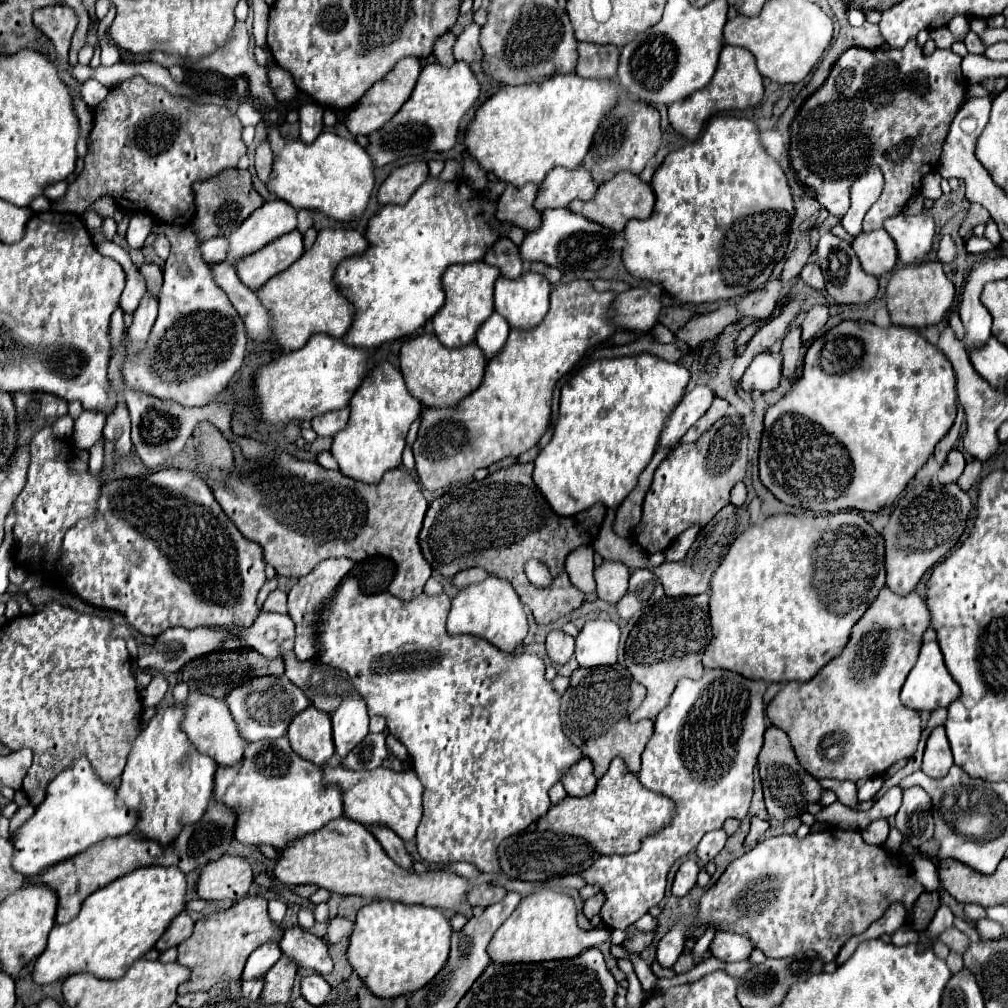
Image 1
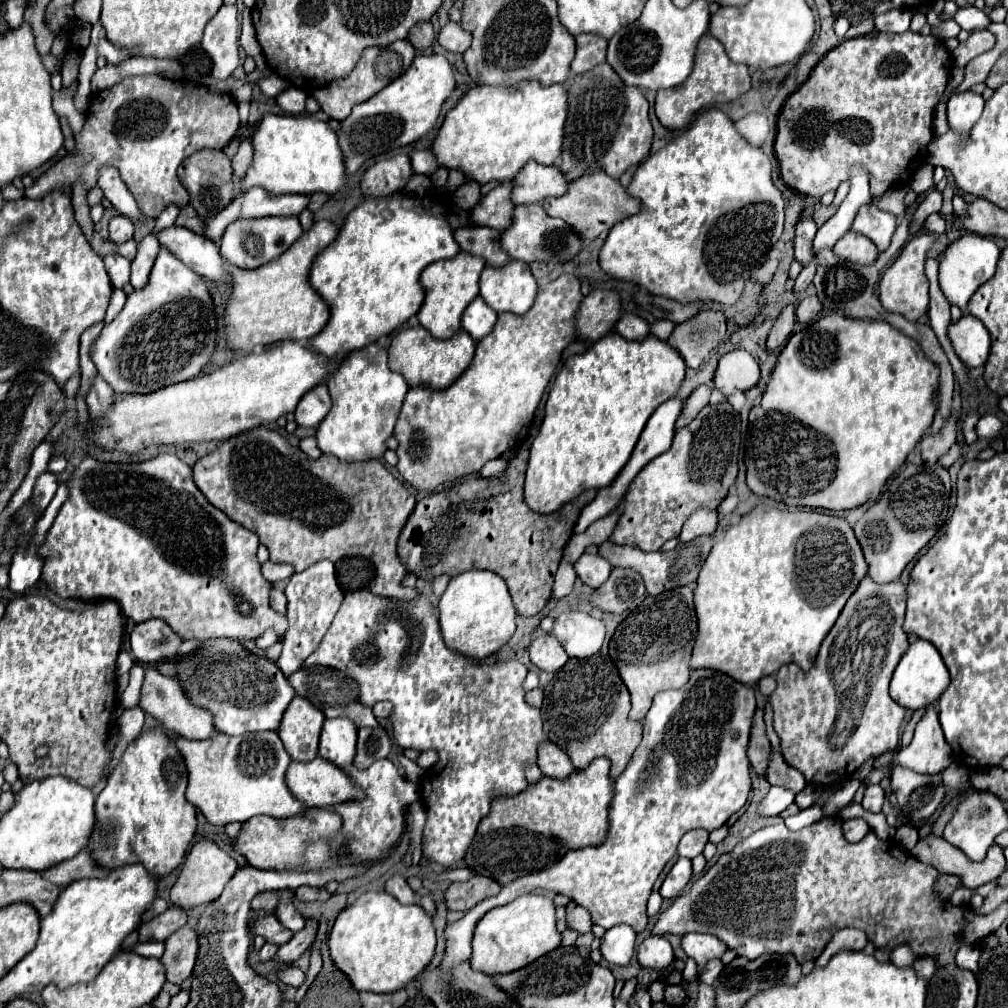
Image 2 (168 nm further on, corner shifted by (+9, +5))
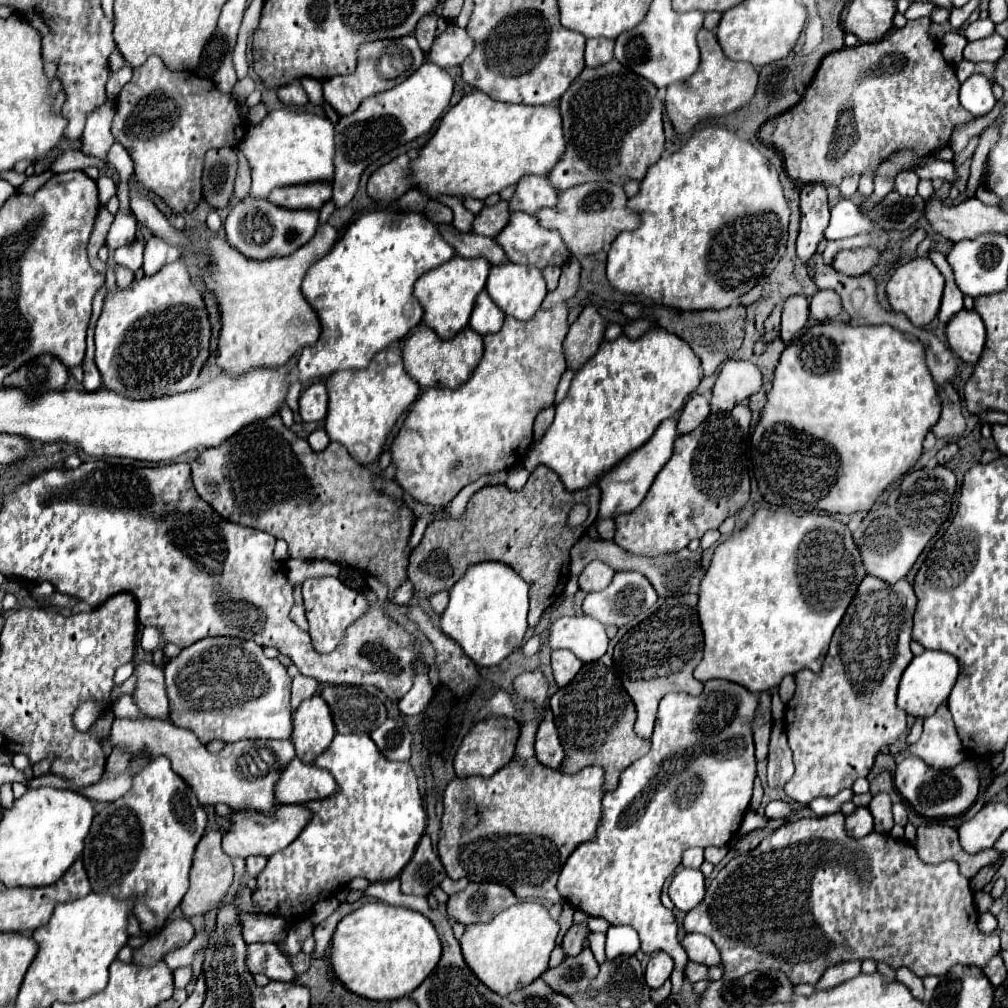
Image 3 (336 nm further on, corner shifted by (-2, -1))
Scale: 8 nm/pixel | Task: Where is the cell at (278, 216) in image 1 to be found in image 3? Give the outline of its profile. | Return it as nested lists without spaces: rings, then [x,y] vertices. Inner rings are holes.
[[[311,183],[311,187],[279,187],[271,191],[269,201],[285,209],[313,209],[319,211],[323,203],[331,199],[331,187],[327,183]]]

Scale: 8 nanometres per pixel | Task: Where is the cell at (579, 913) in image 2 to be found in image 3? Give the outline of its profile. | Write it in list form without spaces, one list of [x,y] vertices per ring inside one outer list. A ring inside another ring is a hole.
[[[573,925],[561,943],[565,949],[565,955],[577,955],[583,949],[583,943],[587,941],[589,933],[591,931],[587,925]]]

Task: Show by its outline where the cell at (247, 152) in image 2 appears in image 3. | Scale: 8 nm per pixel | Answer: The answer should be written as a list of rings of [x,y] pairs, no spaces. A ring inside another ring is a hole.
[[[243,151],[237,153],[239,155],[239,171],[237,171],[237,179],[235,179],[235,197],[245,199],[249,195],[249,187],[251,187],[251,169],[247,163],[247,157],[243,155]]]

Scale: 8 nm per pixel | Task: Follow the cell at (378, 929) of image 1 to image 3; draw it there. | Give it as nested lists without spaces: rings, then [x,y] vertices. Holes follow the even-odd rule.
[[[379,901],[363,903],[337,925],[331,943],[331,967],[337,979],[353,993],[385,1001],[411,995],[441,959],[441,939],[433,923],[405,907]]]

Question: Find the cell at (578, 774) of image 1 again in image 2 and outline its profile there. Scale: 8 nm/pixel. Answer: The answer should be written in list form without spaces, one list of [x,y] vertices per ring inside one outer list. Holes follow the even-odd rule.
[[[544,741],[544,745],[540,745],[536,763],[540,771],[548,777],[568,777],[574,771],[568,755],[552,741]]]

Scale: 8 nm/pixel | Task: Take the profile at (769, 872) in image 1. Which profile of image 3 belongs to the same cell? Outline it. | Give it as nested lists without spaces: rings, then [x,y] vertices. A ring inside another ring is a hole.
[[[841,813],[823,817],[823,819],[815,819],[815,817],[793,819],[785,827],[777,829],[773,835],[765,837],[755,849],[733,857],[719,871],[719,875],[711,881],[711,885],[707,887],[703,903],[699,903],[695,909],[691,909],[685,915],[683,923],[685,923],[685,933],[703,933],[717,945],[717,949],[721,951],[721,963],[725,965],[725,975],[723,975],[725,979],[737,979],[739,975],[745,975],[747,971],[755,971],[755,969],[765,971],[765,969],[775,967],[775,969],[787,971],[787,977],[795,985],[797,983],[815,985],[827,967],[837,965],[845,959],[885,961],[893,969],[909,967],[919,977],[945,975],[953,965],[983,967],[993,955],[999,955],[999,951],[1001,951],[999,949],[999,929],[995,929],[991,933],[983,933],[977,929],[977,911],[975,911],[975,903],[973,903],[973,893],[971,893],[969,881],[959,873],[959,867],[955,861],[943,861],[939,865],[927,865],[919,859],[917,851],[909,843],[897,841],[897,839],[893,839],[889,835],[881,835],[881,833],[871,833],[859,841],[851,839],[845,833],[845,817]]]

